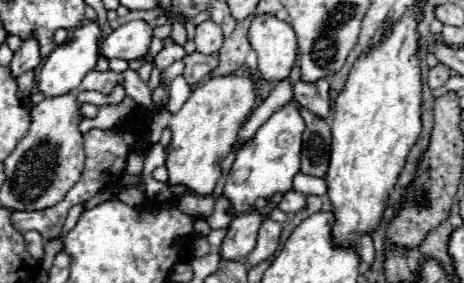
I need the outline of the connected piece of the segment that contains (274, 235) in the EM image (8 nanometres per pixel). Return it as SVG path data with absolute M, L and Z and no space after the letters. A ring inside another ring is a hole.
M265 217L261 227L259 227L259 235L257 235L257 245L251 251L251 255L247 257L249 265L257 265L263 259L271 257L279 245L279 235L281 235L281 223L273 221L271 217Z

